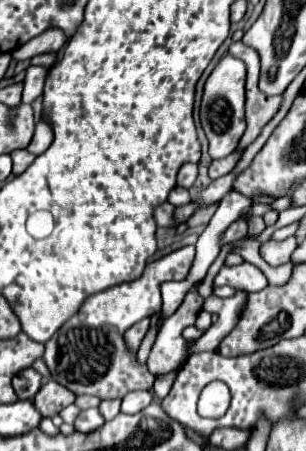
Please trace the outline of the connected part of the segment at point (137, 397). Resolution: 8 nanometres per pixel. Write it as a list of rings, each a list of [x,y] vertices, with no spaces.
[[[135,390],[135,392],[129,392],[123,402],[121,402],[121,412],[125,414],[137,414],[141,412],[143,408],[147,408],[149,404],[153,402],[153,394],[151,392],[141,392],[141,390]]]

